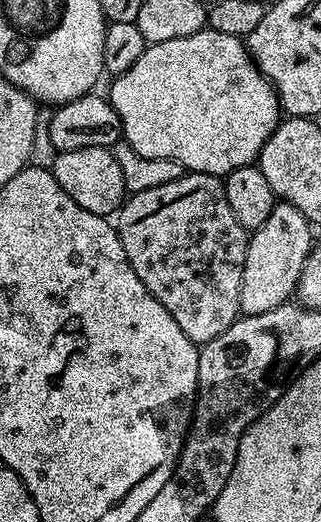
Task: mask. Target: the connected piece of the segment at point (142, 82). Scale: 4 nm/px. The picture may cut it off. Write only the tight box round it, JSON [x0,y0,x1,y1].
[109,28,281,176]

